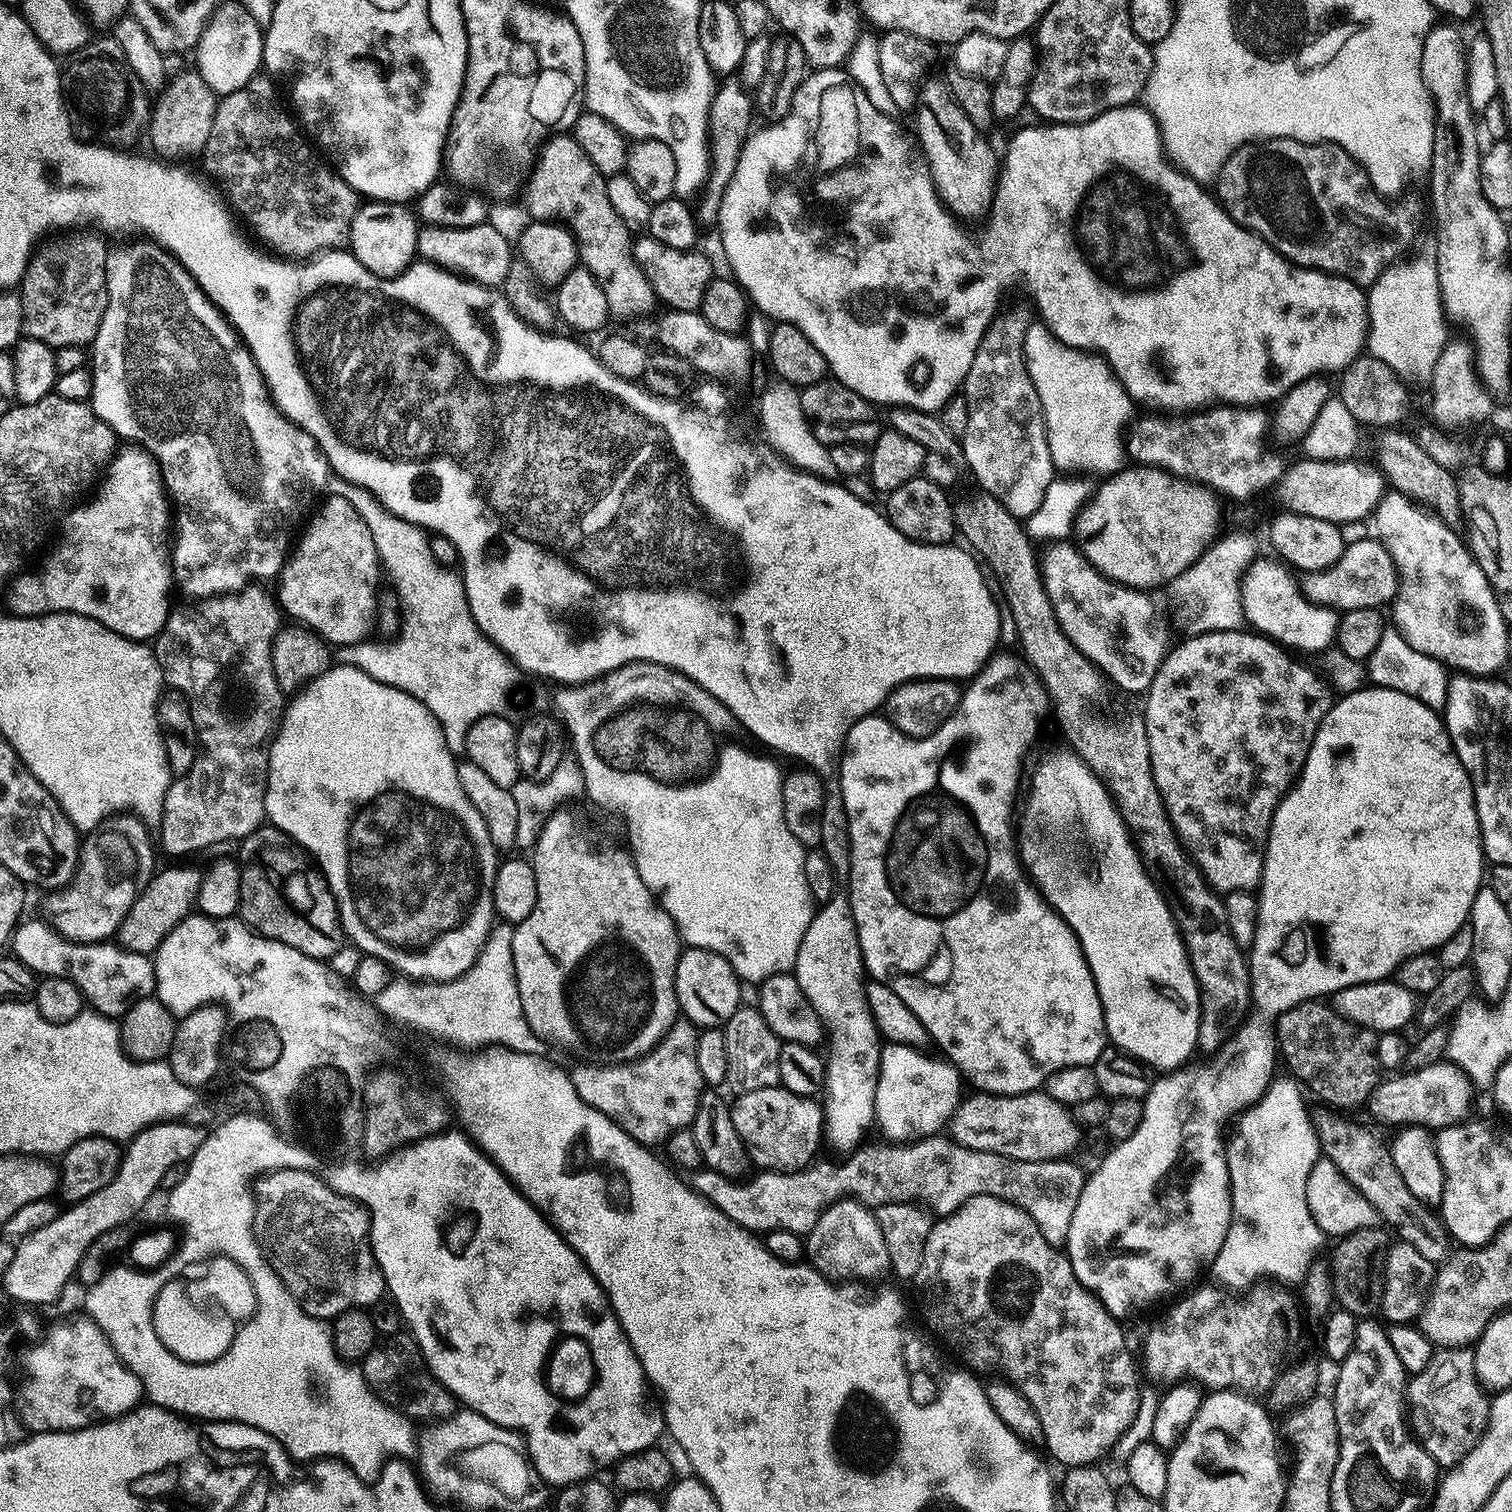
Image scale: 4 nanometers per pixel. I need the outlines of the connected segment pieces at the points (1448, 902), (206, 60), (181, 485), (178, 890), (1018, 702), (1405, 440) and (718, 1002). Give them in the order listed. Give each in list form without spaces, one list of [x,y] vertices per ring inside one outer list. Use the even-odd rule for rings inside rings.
[[[1365,686],[1358,689],[1356,692],[1341,695],[1339,699],[1333,703],[1332,708],[1326,714],[1326,718],[1322,718],[1322,722],[1314,734],[1314,742],[1308,751],[1304,769],[1300,771],[1298,779],[1293,783],[1292,787],[1288,789],[1287,795],[1284,796],[1284,801],[1276,808],[1276,814],[1272,819],[1272,826],[1268,831],[1268,845],[1264,851],[1264,873],[1260,879],[1260,887],[1258,889],[1258,903],[1260,909],[1258,910],[1258,918],[1256,919],[1256,937],[1246,956],[1248,962],[1248,978],[1252,982],[1251,1003],[1255,1006],[1268,1008],[1268,1012],[1276,1012],[1276,1008],[1290,1010],[1294,1006],[1304,1004],[1307,1000],[1320,1000],[1321,998],[1331,997],[1335,992],[1342,990],[1346,986],[1389,979],[1389,977],[1395,973],[1396,967],[1402,962],[1406,962],[1406,958],[1414,958],[1423,952],[1436,952],[1444,945],[1446,938],[1450,938],[1450,934],[1454,934],[1454,930],[1458,930],[1462,925],[1469,923],[1469,916],[1475,895],[1478,894],[1485,880],[1486,857],[1484,854],[1484,843],[1480,841],[1480,823],[1478,822],[1478,814],[1476,813],[1474,790],[1472,789],[1470,778],[1458,758],[1458,754],[1452,748],[1452,739],[1448,736],[1448,731],[1444,729],[1443,719],[1437,714],[1437,711],[1424,705],[1419,698],[1411,697],[1410,694],[1403,693],[1402,690]]]
[[[239,2],[221,3],[215,15],[209,20],[206,30],[202,34],[202,38],[196,43],[194,49],[194,57],[196,56],[195,71],[199,72],[200,77],[212,87],[212,91],[217,97],[229,96],[232,92],[238,90],[242,86],[249,84],[253,78],[261,71],[264,62],[264,34],[258,24],[250,18],[244,7]]]
[[[151,242],[140,243],[144,244],[132,244],[129,248],[114,248],[109,251],[106,258],[104,285],[108,291],[108,301],[106,314],[102,314],[102,322],[98,326],[98,334],[90,345],[92,375],[90,403],[94,414],[102,418],[102,422],[106,422],[106,426],[110,426],[121,441],[139,446],[160,466],[164,491],[174,505],[174,535],[170,540],[170,563],[175,587],[180,587],[188,596],[198,596],[194,598],[217,598],[235,594],[253,582],[264,582],[260,580],[268,580],[271,576],[272,579],[279,577],[302,525],[309,519],[310,513],[317,507],[318,501],[329,487],[328,460],[316,445],[314,437],[306,434],[306,430],[287,420],[277,410],[268,395],[268,388],[264,385],[264,376],[252,360],[251,352],[242,346],[232,325],[228,323],[220,309],[209,300],[207,294],[197,286],[195,278],[177,263],[174,256],[165,252],[159,245]]]
[[[176,862],[173,868],[161,867],[159,871],[153,875],[152,879],[148,881],[148,885],[140,890],[136,895],[134,906],[130,906],[130,910],[126,914],[126,918],[122,922],[118,933],[118,943],[120,947],[137,952],[143,956],[151,957],[159,948],[160,943],[166,938],[166,934],[170,934],[170,930],[174,930],[174,926],[178,926],[185,920],[188,915],[196,908],[196,899],[198,892],[204,882],[203,871],[196,868],[191,868],[188,862]]]
[[[999,656],[989,660],[983,670],[963,689],[956,711],[937,732],[919,738],[908,736],[880,714],[863,716],[858,722],[854,722],[844,743],[844,751],[840,753],[838,787],[848,819],[850,838],[850,870],[846,874],[846,895],[854,914],[867,975],[890,986],[890,990],[894,990],[894,994],[898,994],[898,998],[902,998],[902,1002],[906,1002],[906,1006],[914,1010],[925,1033],[931,1039],[932,1036],[936,1039],[937,1046],[941,1048],[939,1051],[956,1067],[967,1083],[969,1080],[973,1084],[973,1089],[993,1092],[995,1096],[1017,1096],[1023,1092],[1037,1091],[1048,1081],[1048,1076],[1058,1070],[1066,1070],[1070,1066],[1086,1068],[1095,1065],[1097,1058],[1109,1047],[1110,1041],[1104,1021],[1104,1007],[1100,995],[1094,991],[1092,971],[1084,957],[1084,951],[1080,949],[1078,938],[1068,929],[1067,922],[1044,903],[1044,897],[1035,887],[1026,882],[1017,855],[1010,847],[1014,840],[1014,826],[1013,823],[1011,826],[1008,818],[1012,814],[1012,794],[1016,790],[1020,758],[1040,724],[1040,711],[1044,704],[1046,708],[1046,693],[1035,675],[1024,671],[1025,673],[1020,672],[1016,676],[1014,657]],[[1015,676],[1016,684],[1004,684]]]
[[[1399,427],[1379,429],[1372,440],[1372,448],[1376,451],[1374,463],[1380,469],[1385,481],[1395,491],[1421,502],[1427,509],[1434,510],[1445,524],[1452,526],[1460,520],[1460,503],[1458,502],[1457,477],[1447,472],[1444,464],[1434,462],[1426,450],[1416,441],[1411,431],[1400,432]]]
[[[685,947],[676,967],[676,1002],[679,1011],[701,1029],[720,1028],[742,1006],[741,983],[740,977],[730,962],[722,958],[722,954]]]

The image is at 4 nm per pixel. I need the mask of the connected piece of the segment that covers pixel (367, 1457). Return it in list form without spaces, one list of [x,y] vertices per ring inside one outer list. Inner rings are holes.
[[[109,1267],[101,1280],[87,1289],[84,1308],[110,1342],[116,1357],[140,1379],[147,1403],[200,1422],[249,1424],[273,1436],[293,1461],[339,1458],[365,1482],[372,1482],[384,1460],[384,1436],[411,1434],[413,1421],[384,1403],[368,1387],[359,1367],[337,1356],[329,1325],[307,1316],[298,1301],[292,1304],[290,1326],[278,1328],[272,1338],[272,1344],[280,1346],[272,1354],[272,1370],[270,1378],[266,1378],[272,1384],[258,1384],[258,1392],[252,1394],[206,1392],[210,1388],[204,1382],[206,1370],[200,1370],[200,1364],[175,1356],[158,1338],[152,1321],[152,1301],[170,1278],[168,1268],[143,1271],[125,1267]]]

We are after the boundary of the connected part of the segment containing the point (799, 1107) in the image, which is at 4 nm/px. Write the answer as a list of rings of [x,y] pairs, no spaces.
[[[782,1086],[750,1090],[731,1101],[734,1130],[748,1150],[755,1167],[769,1172],[797,1172],[817,1159],[820,1140],[825,1139],[824,1110],[811,1096],[799,1096]]]

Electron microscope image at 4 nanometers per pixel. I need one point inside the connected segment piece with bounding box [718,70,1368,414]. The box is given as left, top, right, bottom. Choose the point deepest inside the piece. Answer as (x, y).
(832, 223)

